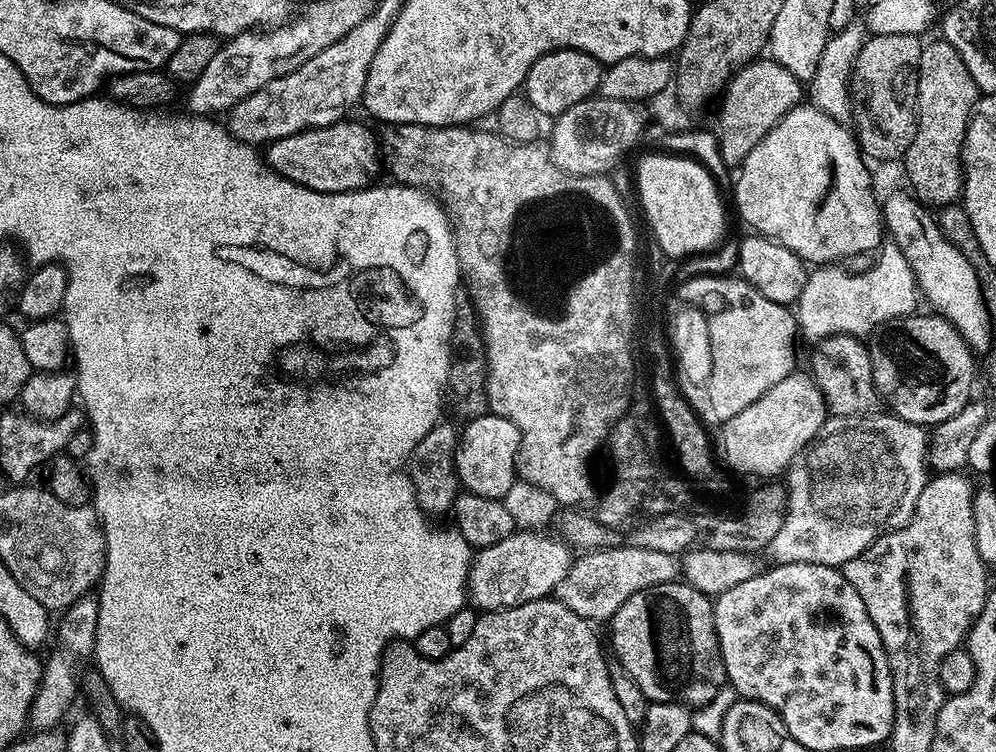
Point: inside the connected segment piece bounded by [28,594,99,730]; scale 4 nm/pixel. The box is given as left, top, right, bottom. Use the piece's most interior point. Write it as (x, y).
(61, 674)

